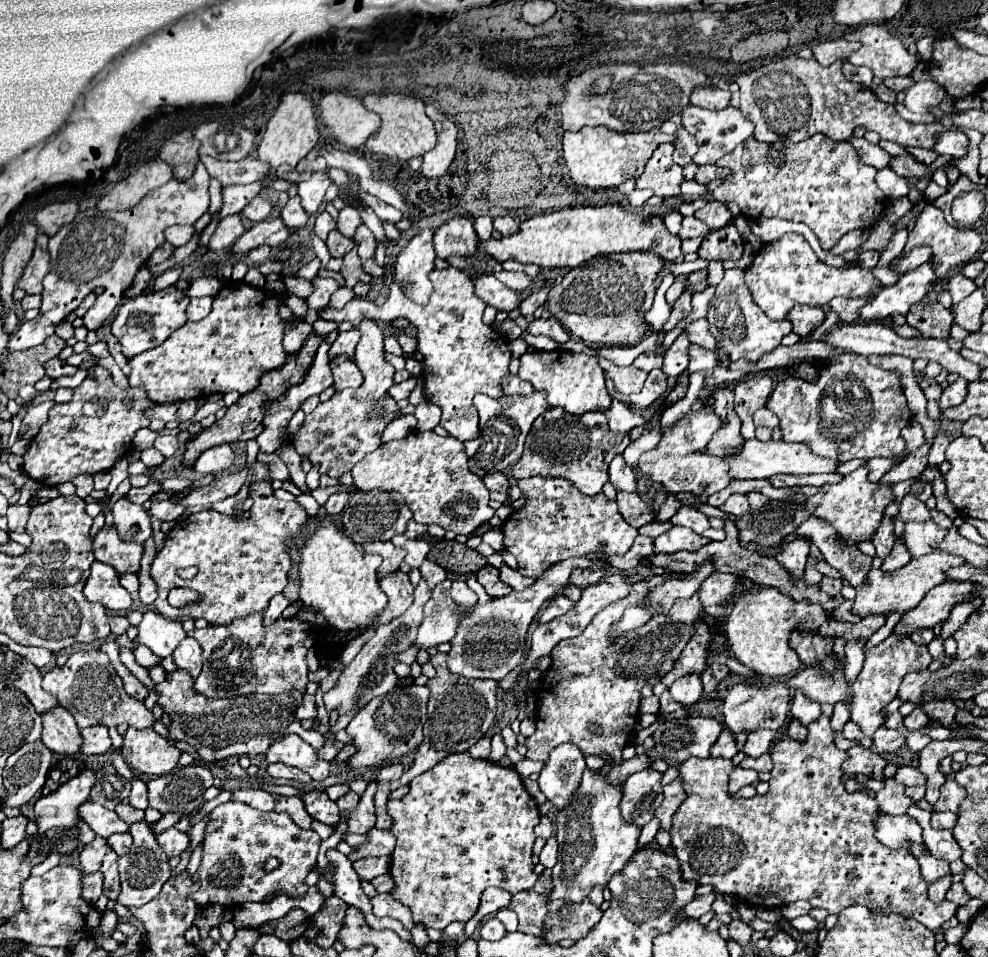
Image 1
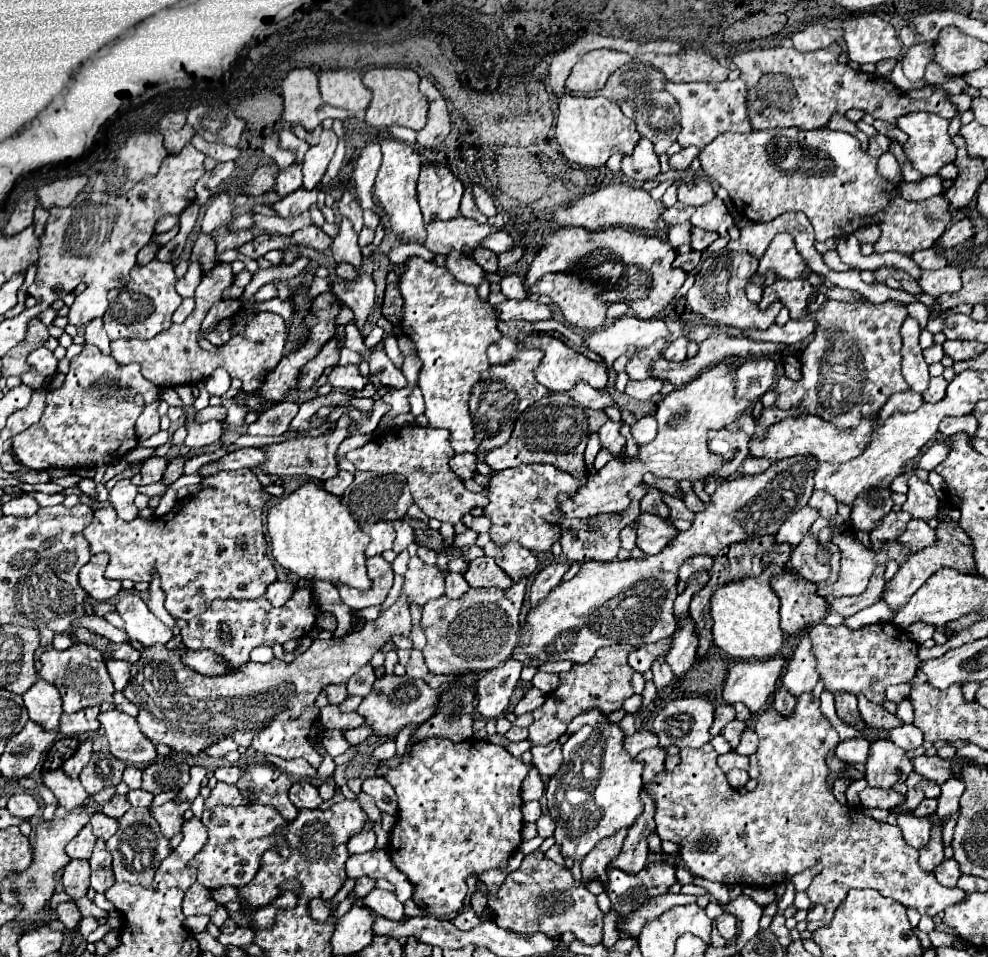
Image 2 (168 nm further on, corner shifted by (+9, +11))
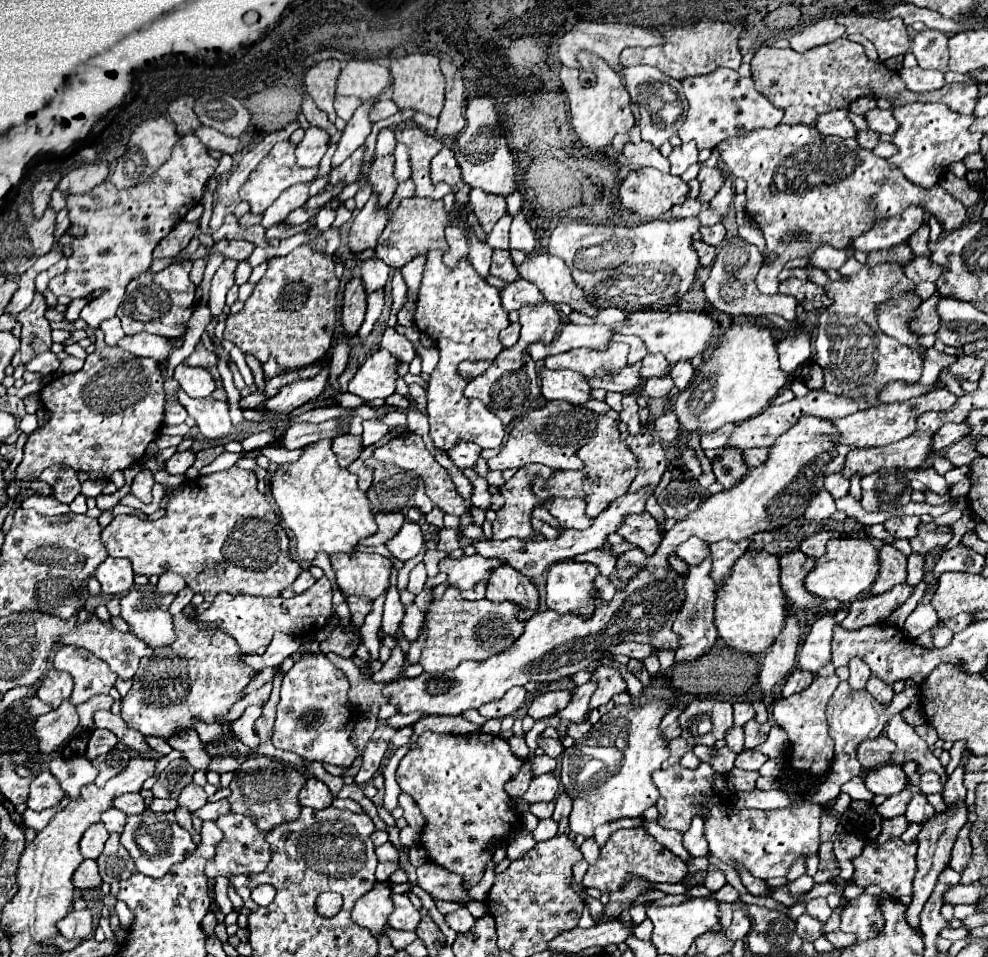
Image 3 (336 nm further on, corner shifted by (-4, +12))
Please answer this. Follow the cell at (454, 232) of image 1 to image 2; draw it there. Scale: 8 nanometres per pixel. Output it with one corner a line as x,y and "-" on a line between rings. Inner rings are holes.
426,162
416,190
426,224
432,220
448,220
458,214
464,186
448,166

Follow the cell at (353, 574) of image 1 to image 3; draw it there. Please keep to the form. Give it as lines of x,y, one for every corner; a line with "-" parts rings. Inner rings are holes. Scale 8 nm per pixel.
329,439
309,445
299,461
279,465
271,481
271,493
287,529
295,537
297,559
307,565
313,563
317,553
357,553
359,541
377,533
369,501
357,489
357,477
337,465

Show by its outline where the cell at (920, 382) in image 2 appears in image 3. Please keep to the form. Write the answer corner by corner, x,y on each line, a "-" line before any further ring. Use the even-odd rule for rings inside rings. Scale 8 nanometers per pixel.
909,293
909,295
903,295
899,297
897,301
893,301
891,305
883,305
877,313
877,319
879,319
879,327
893,339
901,341
903,345
915,349
921,357
925,357
927,349
919,345
919,339
921,335
913,333
911,331
911,325
909,321
913,319
911,315
917,311
917,307
921,305
921,299
917,297
917,293

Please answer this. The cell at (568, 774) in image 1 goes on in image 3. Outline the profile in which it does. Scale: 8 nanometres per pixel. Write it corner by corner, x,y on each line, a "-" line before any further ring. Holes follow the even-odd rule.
539,737
539,747
545,751
545,755
549,755
549,757
553,757
553,759
557,759
557,757
565,751
565,747
563,747
563,743
561,743
559,739

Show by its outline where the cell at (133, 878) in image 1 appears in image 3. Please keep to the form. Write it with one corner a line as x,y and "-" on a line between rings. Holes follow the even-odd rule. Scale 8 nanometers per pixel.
145,809
139,815
127,817
125,831
121,833
121,845
133,857
135,871
143,873
143,875
149,875
149,877
155,877
155,879
163,877
173,863
183,861
185,855
193,853
193,849
197,847
191,841
189,831
179,827
179,823
175,821
173,813
153,813
149,809

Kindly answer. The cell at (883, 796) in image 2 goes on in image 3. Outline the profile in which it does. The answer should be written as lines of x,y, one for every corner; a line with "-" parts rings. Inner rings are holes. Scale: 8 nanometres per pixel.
887,765
879,771
871,771
865,775
865,787
873,793
873,795
883,795
883,797
891,797
895,793
899,793
903,787
907,785
907,777
905,771
897,765

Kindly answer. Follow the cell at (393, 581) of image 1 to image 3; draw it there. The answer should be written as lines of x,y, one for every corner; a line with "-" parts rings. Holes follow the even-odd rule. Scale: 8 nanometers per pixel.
337,553
331,557
337,585
345,595
377,599
387,593
391,585
391,559
375,553

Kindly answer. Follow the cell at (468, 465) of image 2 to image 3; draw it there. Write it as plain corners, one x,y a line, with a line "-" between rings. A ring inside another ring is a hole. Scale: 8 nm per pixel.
461,441
459,445
455,445
453,449
447,451
447,455
451,457
451,461
463,471
467,467
473,467
475,461
479,459
479,453
481,453
481,447
475,445
475,443
465,443

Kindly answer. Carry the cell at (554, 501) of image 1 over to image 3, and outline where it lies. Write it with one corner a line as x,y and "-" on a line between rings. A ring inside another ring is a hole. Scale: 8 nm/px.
525,465
501,487
505,505
497,511
497,519
493,521
493,539
535,537
531,525
533,509
545,505
545,501
537,501
537,495
533,493
533,481
537,477
549,479
553,477
553,473
555,473
553,469
543,465

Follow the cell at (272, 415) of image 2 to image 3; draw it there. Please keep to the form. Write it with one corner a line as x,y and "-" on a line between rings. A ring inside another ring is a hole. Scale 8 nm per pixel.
267,431
253,433
253,435
249,435
249,437
243,439
243,451
249,453
249,451
259,449
259,447
265,447
265,445
269,445
269,443
273,443
273,435
271,435
271,433
267,433

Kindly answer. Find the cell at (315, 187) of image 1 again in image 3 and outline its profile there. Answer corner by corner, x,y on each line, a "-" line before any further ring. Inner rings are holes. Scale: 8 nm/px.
365,101
357,111
355,115
347,121
347,127
337,143
337,151
333,155
333,161
331,161
331,167
339,167
357,147
361,147
367,139
367,135
371,133
371,121
369,121
369,109
375,101

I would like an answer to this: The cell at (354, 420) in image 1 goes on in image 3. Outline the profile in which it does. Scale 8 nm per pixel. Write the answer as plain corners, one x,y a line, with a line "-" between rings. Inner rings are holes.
369,259
361,265
361,281
365,285
365,293
371,295
377,289
383,289
389,279
389,265
385,265
381,259

